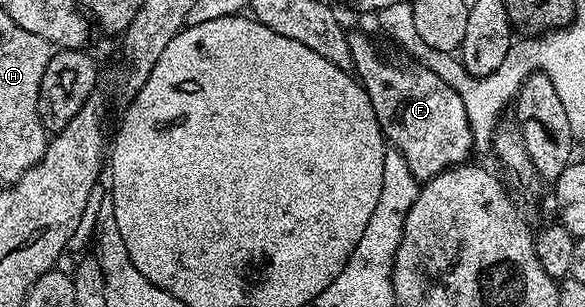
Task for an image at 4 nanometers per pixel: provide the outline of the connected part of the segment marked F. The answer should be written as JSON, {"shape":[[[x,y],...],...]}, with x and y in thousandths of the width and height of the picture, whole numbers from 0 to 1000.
{"shape":[[[600,98],[591,130],[602,169],[603,241],[636,329],[643,394],[662,469],[697,524],[704,577],[726,590],[771,544],[791,541],[812,476],[800,368],[783,287],[768,283],[733,215],[685,218],[680,205],[651,192],[644,160],[612,101]]]}

